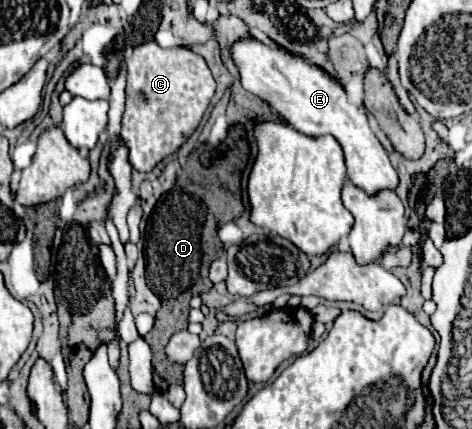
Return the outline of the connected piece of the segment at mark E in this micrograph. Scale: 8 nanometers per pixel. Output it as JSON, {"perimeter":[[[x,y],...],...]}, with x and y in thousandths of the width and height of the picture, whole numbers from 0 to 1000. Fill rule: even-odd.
{"perimeter":[[[508,93],[496,103],[496,140],[508,159],[508,186],[513,186],[513,200],[551,224],[555,233],[564,233],[572,247],[576,247],[576,261],[593,266],[619,298],[627,298],[631,308],[657,317],[657,322],[678,322],[678,317],[708,317],[716,326],[716,336],[725,340],[729,350],[729,364],[733,364],[733,387],[737,387],[737,420],[763,438],[767,448],[775,448],[780,457],[792,457],[801,452],[805,443],[839,443],[843,438],[843,406],[839,396],[831,392],[826,382],[826,368],[814,350],[814,340],[805,336],[805,326],[797,322],[784,284],[780,284],[780,270],[758,252],[750,247],[737,228],[733,228],[733,214],[712,200],[682,163],[665,159],[648,135],[640,131],[627,131],[627,126],[614,126],[581,103],[559,103],[559,98],[547,98],[547,93]]]}

